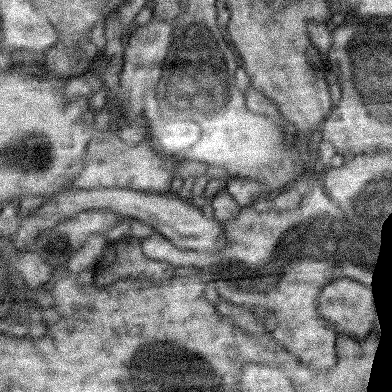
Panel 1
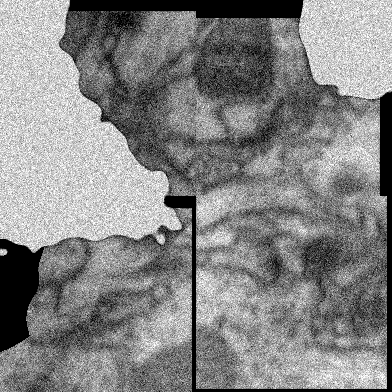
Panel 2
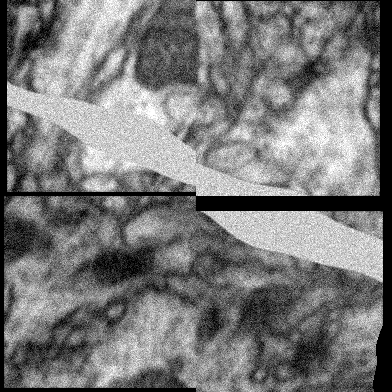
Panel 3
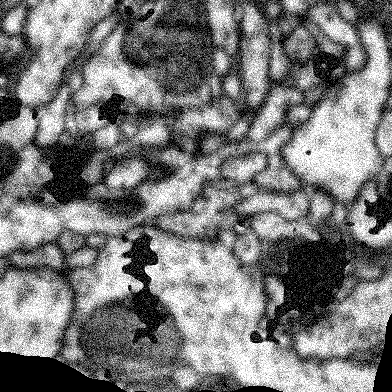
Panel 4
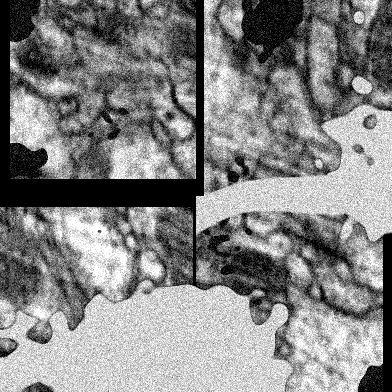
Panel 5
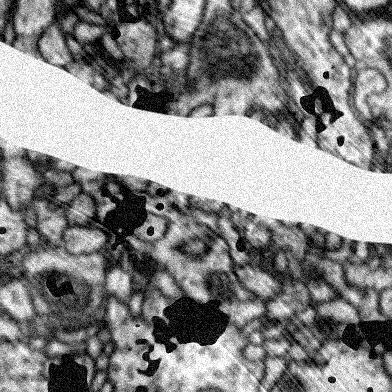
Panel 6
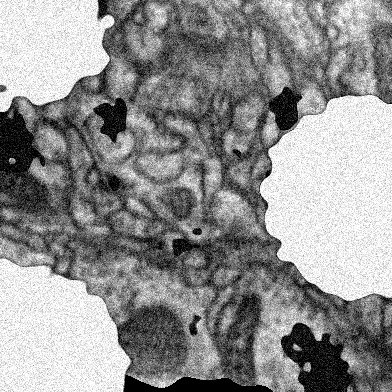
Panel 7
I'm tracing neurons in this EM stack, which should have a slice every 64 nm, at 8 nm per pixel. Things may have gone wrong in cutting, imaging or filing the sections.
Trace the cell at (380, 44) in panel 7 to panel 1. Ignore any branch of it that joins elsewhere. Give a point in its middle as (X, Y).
(381, 99)

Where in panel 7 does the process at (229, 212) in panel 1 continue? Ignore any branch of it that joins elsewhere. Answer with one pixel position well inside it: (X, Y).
(234, 144)

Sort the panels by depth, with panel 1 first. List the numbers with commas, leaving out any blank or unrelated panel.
1, 2, 3, 4, 5, 6, 7

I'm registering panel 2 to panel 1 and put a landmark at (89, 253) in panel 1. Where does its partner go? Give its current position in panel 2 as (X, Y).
(285, 254)

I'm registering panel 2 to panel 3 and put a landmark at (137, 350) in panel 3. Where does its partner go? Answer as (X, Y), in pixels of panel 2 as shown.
(184, 324)

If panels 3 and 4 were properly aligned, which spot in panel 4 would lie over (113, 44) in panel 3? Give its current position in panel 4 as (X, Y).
(102, 14)

